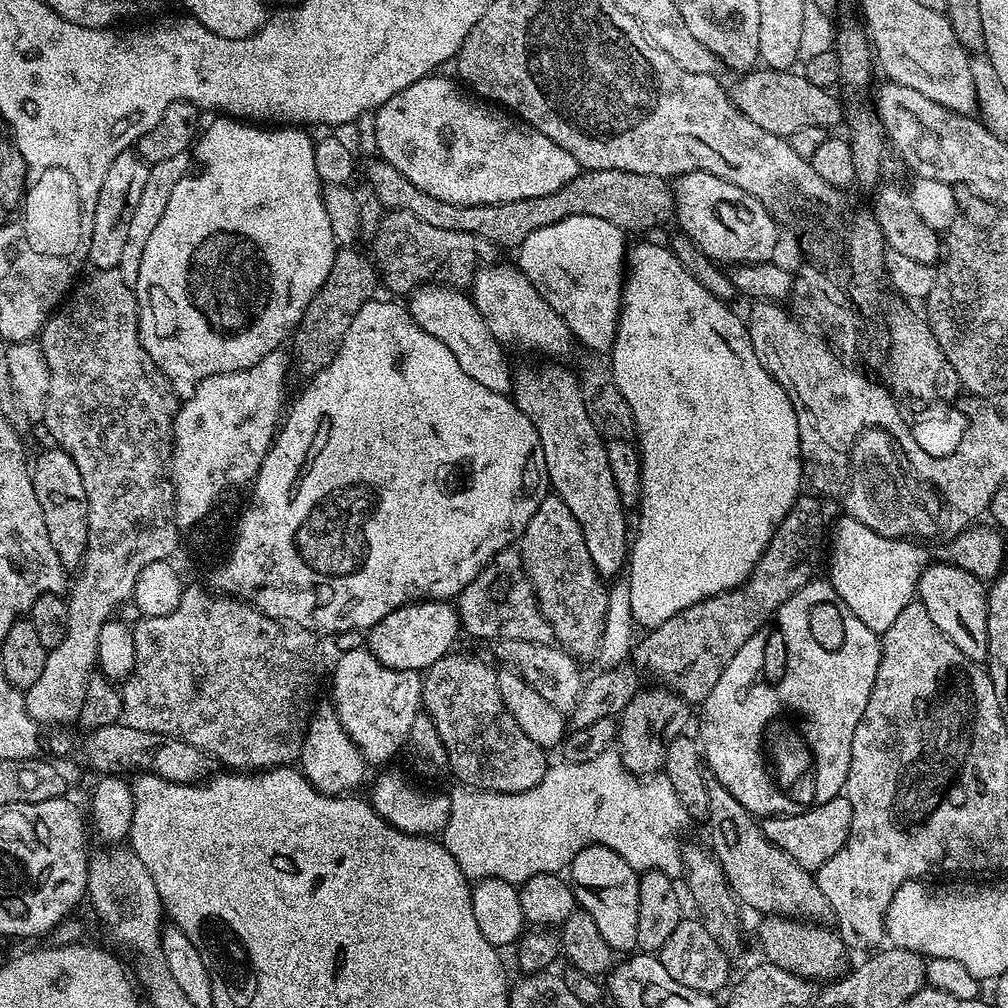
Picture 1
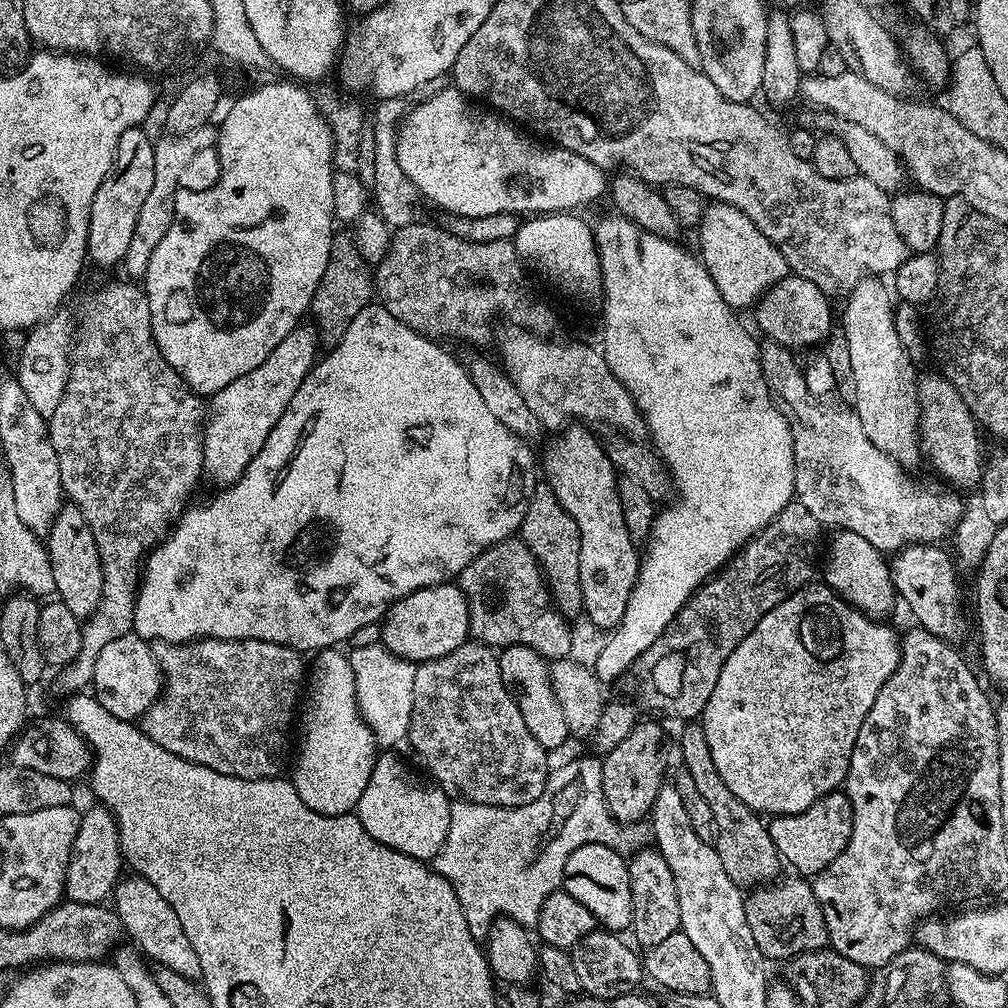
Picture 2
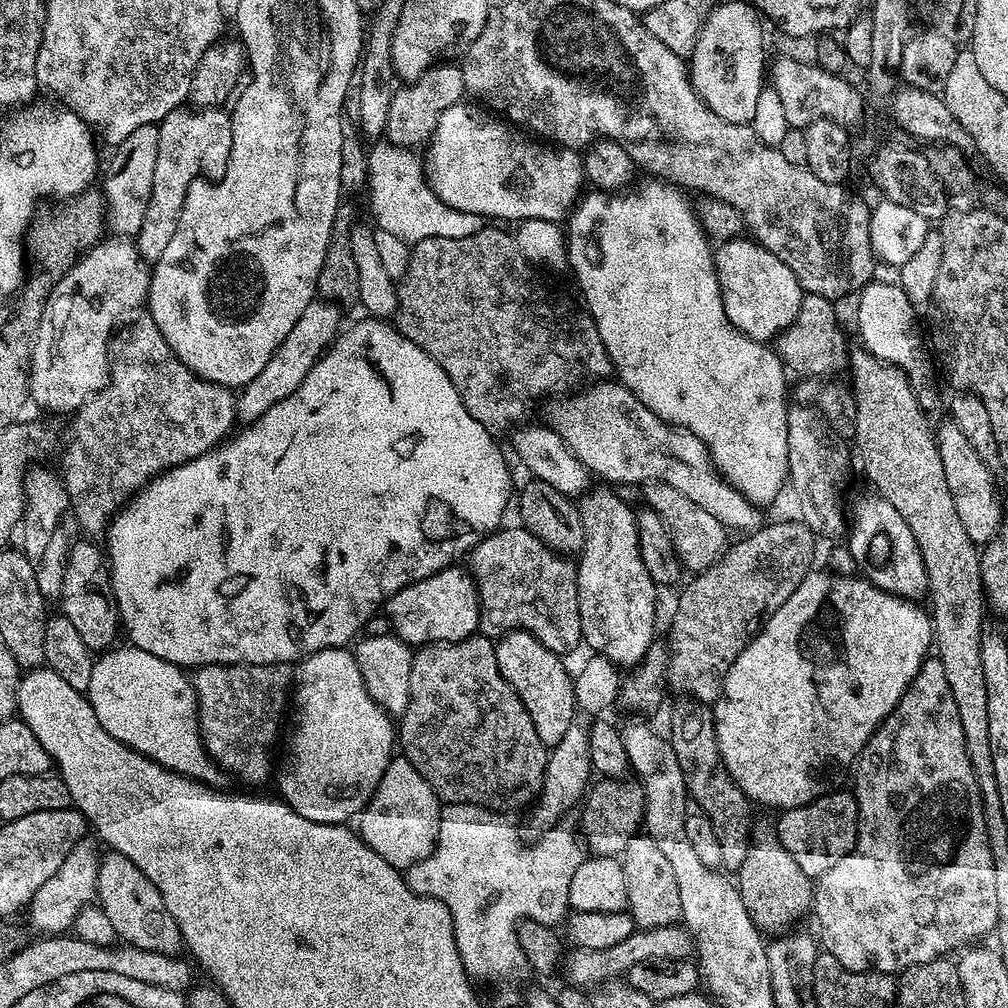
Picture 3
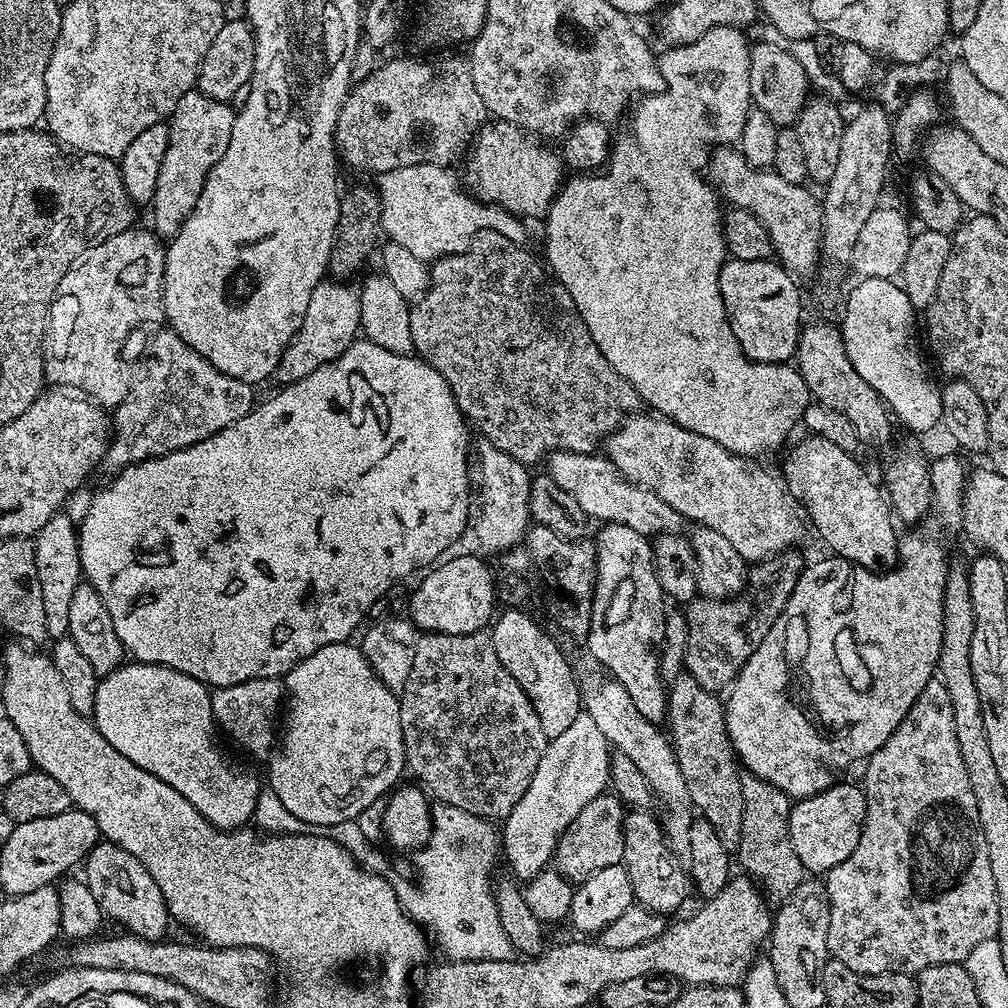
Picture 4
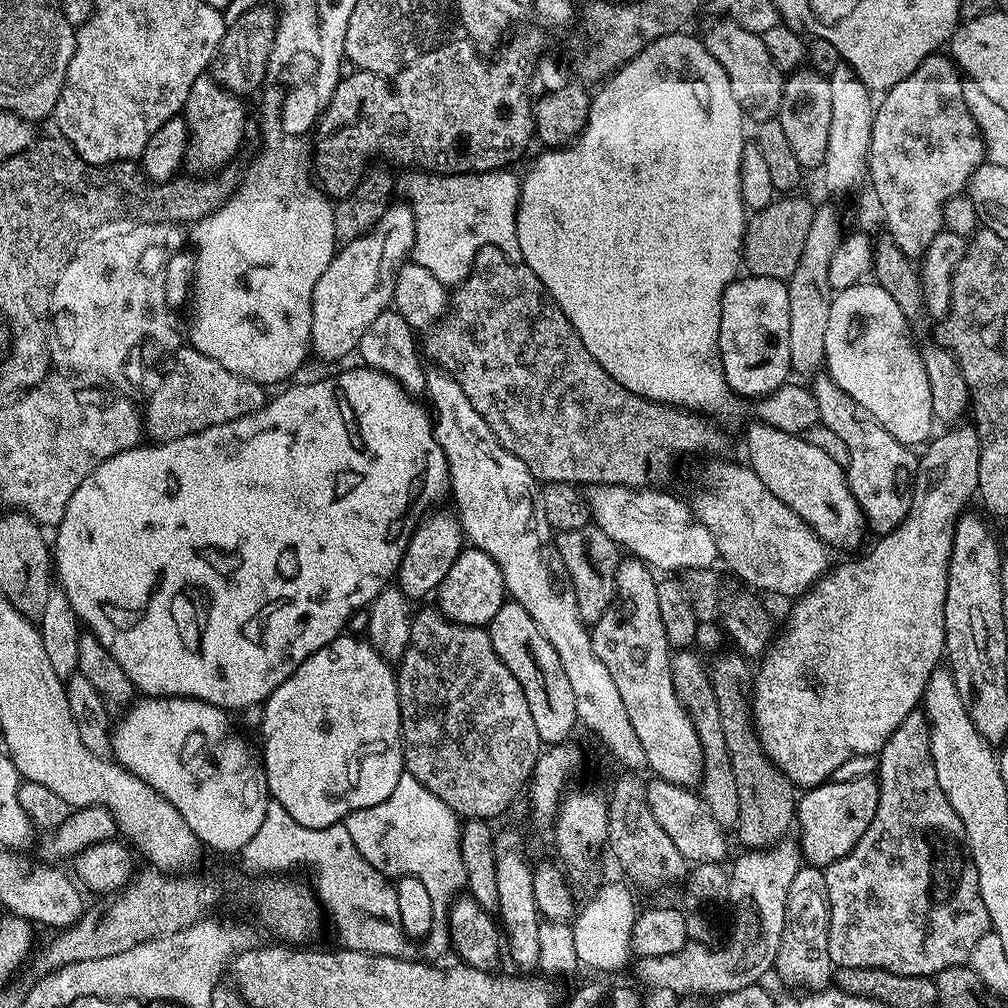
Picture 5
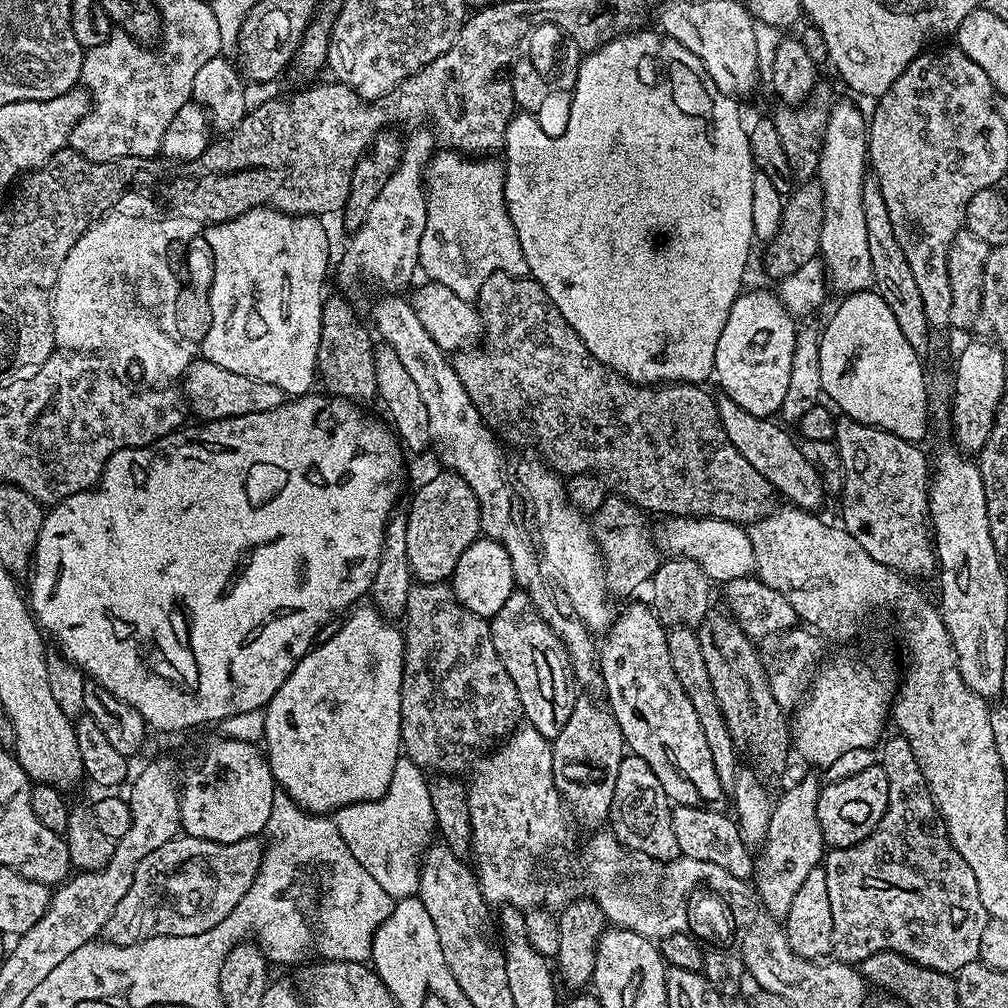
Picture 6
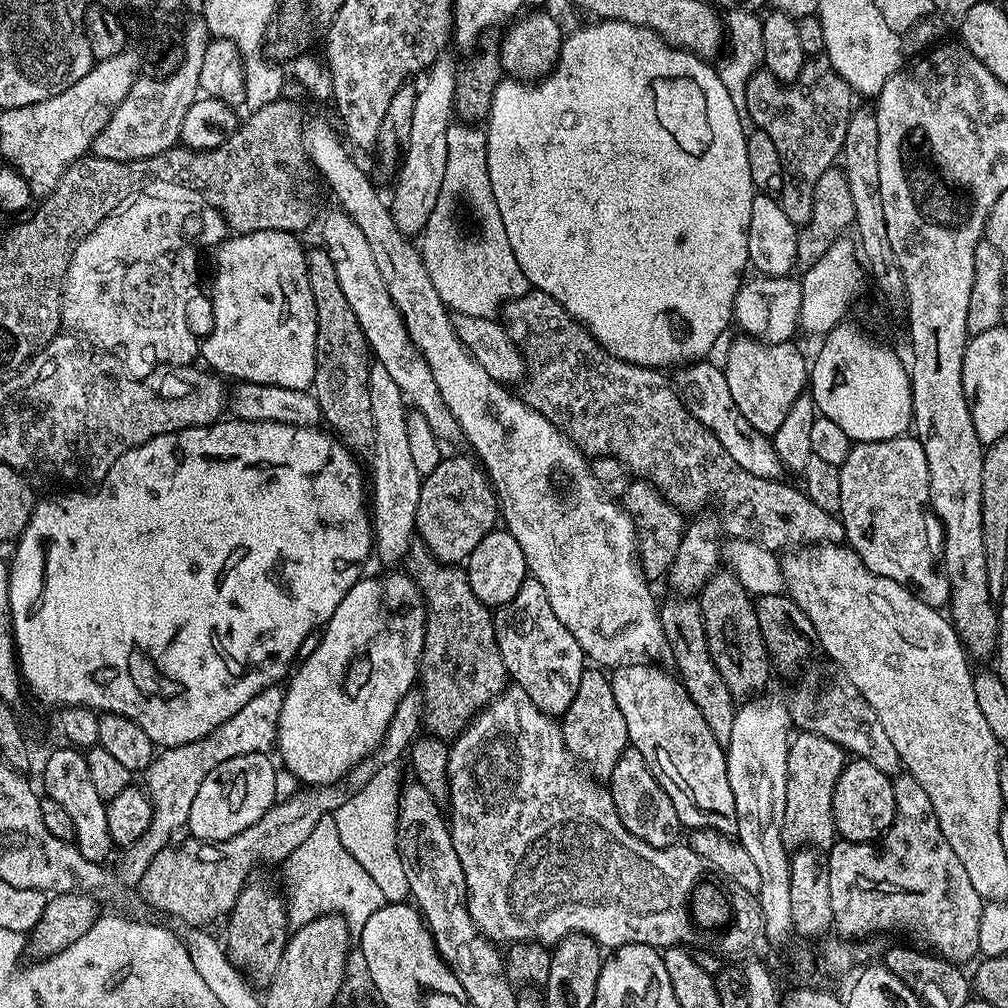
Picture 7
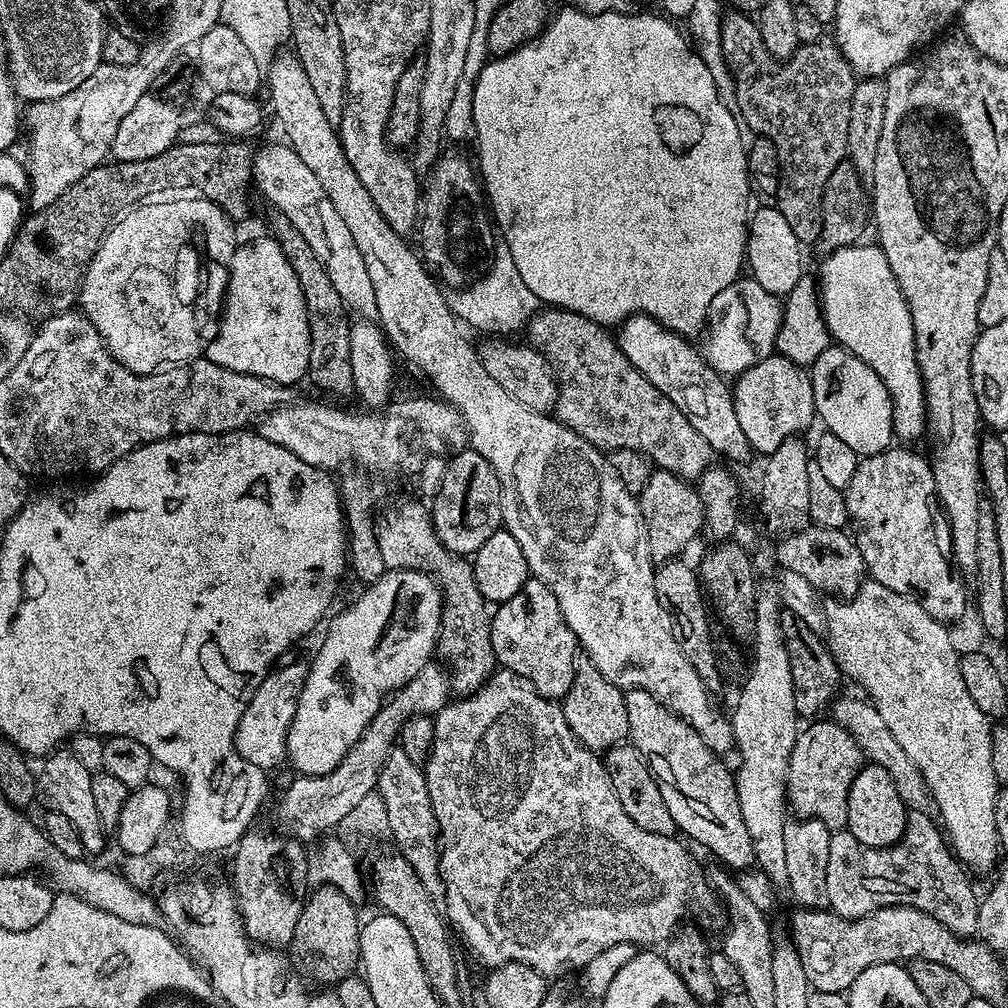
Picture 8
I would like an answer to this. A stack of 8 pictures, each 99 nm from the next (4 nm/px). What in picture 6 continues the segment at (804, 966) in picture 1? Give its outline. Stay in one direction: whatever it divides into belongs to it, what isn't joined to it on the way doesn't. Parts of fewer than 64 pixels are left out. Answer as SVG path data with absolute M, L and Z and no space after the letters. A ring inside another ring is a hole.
M709 611L696 632L706 671L710 674L710 686L714 686L714 698L718 698L718 706L722 706L722 718L726 718L726 730L730 730L736 749L752 755L757 773L776 776L783 770L788 752L790 756L786 712L778 706L768 685L768 670L760 660L757 645L744 633L735 616L724 612Z

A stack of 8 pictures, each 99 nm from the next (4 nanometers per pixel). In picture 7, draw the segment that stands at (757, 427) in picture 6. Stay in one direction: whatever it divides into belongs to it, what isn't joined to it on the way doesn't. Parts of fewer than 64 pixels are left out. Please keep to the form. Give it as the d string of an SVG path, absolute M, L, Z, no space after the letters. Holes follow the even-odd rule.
M693 362L675 369L674 387L680 393L688 412L707 432L712 432L714 438L722 444L722 450L726 450L726 454L730 454L730 458L734 458L742 470L758 478L777 479L781 475L782 465L771 439L765 433L754 430L734 406L734 397L730 394L730 386L726 386L723 367L719 363L708 363Z

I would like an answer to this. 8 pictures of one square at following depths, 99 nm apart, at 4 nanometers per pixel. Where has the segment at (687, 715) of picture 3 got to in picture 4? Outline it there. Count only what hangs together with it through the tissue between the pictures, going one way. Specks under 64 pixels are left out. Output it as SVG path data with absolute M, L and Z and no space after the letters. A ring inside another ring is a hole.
M682 674L671 681L666 692L666 724L672 727L670 743L676 751L678 770L682 770L682 778L686 778L693 809L714 826L714 834L718 834L728 853L735 853L742 830L741 769L726 730L721 697L698 686L693 676Z

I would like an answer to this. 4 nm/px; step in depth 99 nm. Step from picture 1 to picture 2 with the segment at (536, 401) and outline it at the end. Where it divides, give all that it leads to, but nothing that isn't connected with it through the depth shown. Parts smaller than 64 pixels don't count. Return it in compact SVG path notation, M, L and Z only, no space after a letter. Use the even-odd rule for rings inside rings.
M568 426L559 433L560 436L548 448L548 457L542 460L542 476L548 488L562 502L566 514L578 522L578 534L582 538L582 554L580 555L580 585L584 599L583 615L596 628L612 630L619 625L624 616L626 606L630 602L630 594L636 585L640 573L641 553L637 541L630 538L630 530L626 530L626 518L622 518L622 502L618 498L618 469L612 464L609 453L600 446L584 426Z

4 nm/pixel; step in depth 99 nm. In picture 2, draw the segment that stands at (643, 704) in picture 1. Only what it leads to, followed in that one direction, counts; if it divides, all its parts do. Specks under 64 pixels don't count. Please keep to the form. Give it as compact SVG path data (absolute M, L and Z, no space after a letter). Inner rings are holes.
M641 719L630 734L602 760L604 797L612 815L621 822L640 822L652 811L664 777L664 732L652 720Z

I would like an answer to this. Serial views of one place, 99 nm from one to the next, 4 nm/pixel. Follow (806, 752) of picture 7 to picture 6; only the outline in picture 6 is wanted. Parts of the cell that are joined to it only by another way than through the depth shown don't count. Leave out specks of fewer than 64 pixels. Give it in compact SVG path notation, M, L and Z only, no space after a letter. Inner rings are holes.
M808 776L797 784L792 784L772 805L768 837L758 852L754 864L754 888L761 903L775 918L788 915L790 902L794 902L794 894L802 887L802 881L810 870L821 867L826 855L826 845L822 838L822 830L818 826L818 798L821 781Z

